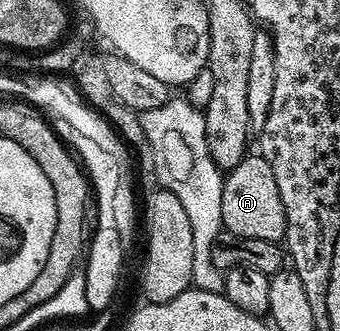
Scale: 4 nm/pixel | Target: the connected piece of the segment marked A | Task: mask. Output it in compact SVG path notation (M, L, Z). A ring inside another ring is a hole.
M262 155L245 156L237 167L226 170L221 191L221 219L224 230L233 235L241 235L245 239L283 241L287 226L285 207L281 204L281 191L277 191L273 167L269 167Z

